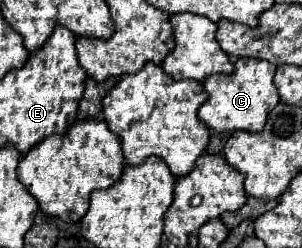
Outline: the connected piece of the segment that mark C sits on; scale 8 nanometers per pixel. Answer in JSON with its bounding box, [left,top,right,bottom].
[197,59,279,131]

